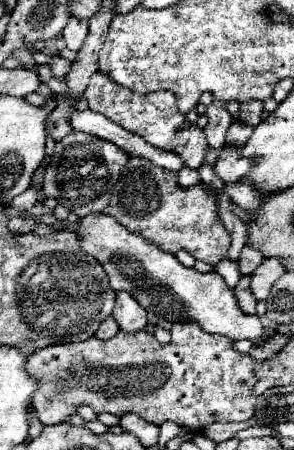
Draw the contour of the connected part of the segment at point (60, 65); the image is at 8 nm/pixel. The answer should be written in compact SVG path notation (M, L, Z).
M55 56L49 66L51 66L53 76L67 76L67 72L69 72L69 60L65 60L61 56Z

